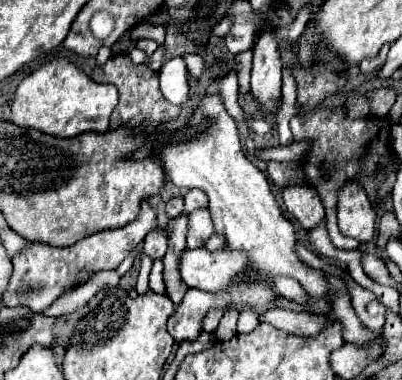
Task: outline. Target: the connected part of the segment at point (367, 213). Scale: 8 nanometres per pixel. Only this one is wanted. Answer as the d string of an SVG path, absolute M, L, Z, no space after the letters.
M349 183L337 197L337 225L347 237L367 243L375 235L375 209L357 183Z

